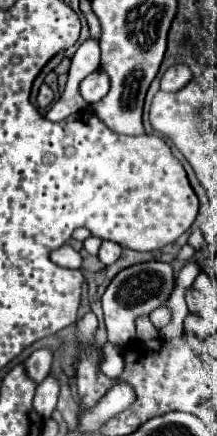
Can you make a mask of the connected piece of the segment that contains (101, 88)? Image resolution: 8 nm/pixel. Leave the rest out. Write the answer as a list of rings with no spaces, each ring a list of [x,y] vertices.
[[[103,69],[93,71],[89,77],[81,83],[81,95],[87,103],[97,103],[109,93],[109,77]]]

